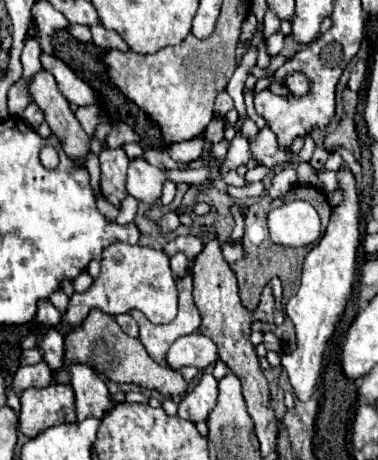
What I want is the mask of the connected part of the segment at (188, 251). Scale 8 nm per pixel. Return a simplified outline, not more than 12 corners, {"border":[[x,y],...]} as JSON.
{"border":[[180,236],[168,242],[170,258],[184,252],[188,260],[194,260],[202,250],[198,236]]}

